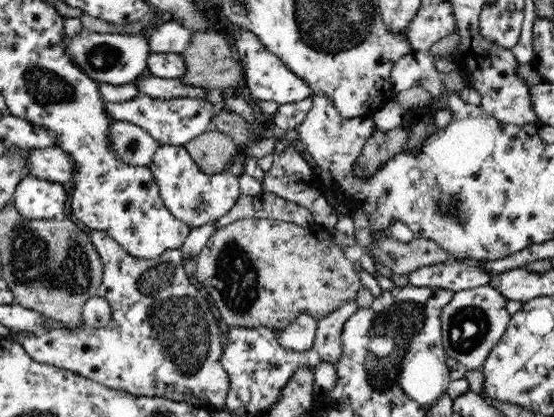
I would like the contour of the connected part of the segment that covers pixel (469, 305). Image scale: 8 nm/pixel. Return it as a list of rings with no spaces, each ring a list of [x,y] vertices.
[[[491,285],[453,292],[453,298],[443,308],[440,319],[442,343],[447,356],[459,361],[468,370],[480,369],[510,324],[512,315],[507,311],[507,301],[499,289],[493,289]]]

